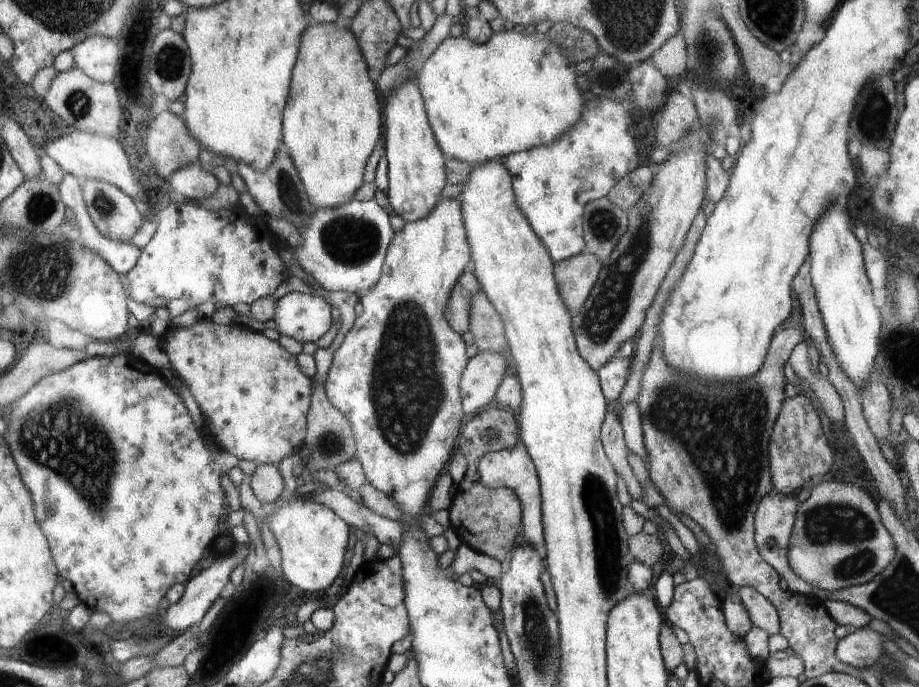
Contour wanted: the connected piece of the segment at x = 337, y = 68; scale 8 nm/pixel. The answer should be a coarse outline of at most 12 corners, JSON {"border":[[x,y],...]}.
{"border":[[301,34],[282,138],[316,208],[351,201],[384,133],[359,42]]}

